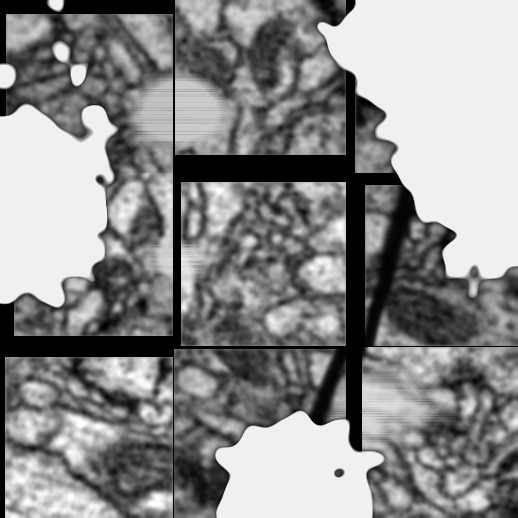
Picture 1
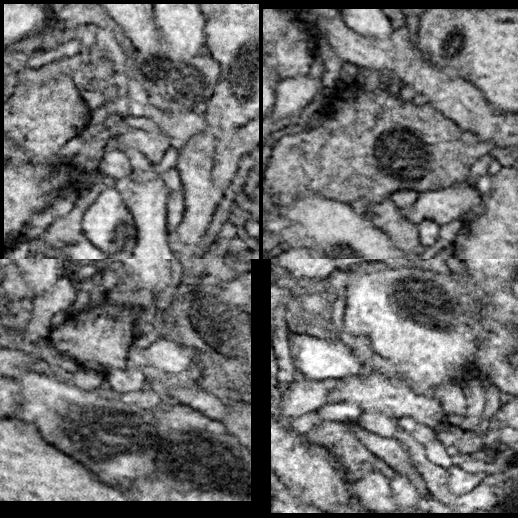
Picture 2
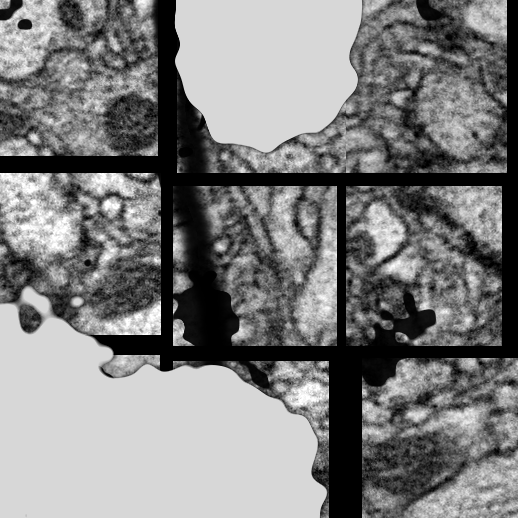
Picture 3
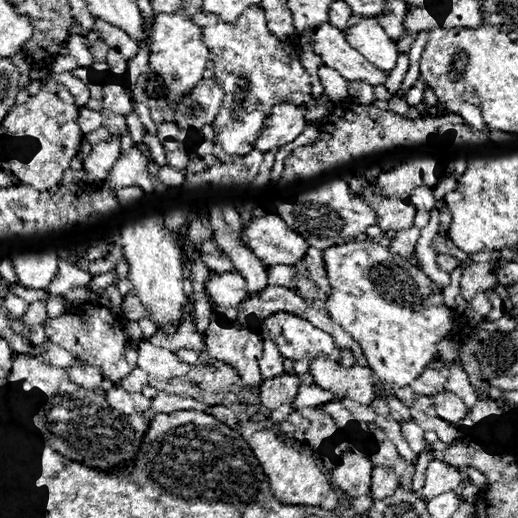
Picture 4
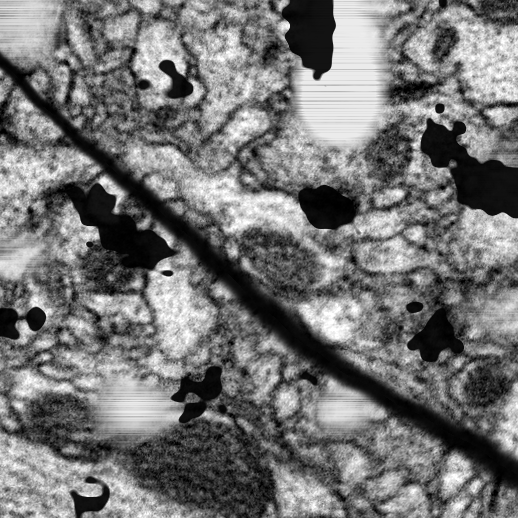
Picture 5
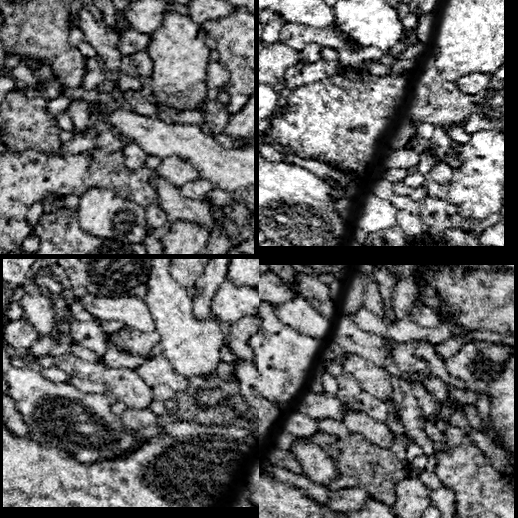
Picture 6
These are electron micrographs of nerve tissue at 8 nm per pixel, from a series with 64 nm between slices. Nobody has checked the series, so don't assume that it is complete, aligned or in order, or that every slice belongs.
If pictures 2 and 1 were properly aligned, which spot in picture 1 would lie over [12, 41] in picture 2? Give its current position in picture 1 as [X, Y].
[20, 52]

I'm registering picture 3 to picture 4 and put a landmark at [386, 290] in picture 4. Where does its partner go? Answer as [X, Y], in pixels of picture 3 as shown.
[145, 295]

